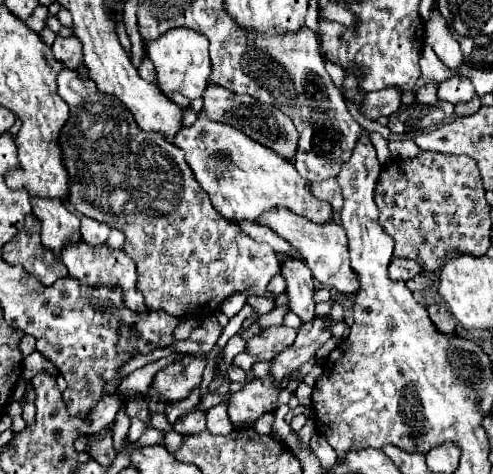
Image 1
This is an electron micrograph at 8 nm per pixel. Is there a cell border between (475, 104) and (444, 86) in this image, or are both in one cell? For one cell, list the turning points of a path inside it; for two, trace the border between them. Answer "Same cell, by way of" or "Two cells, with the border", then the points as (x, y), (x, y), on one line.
Two cells, with the border (455, 105), (461, 102), (470, 102), (473, 99), (473, 96), (476, 95)

